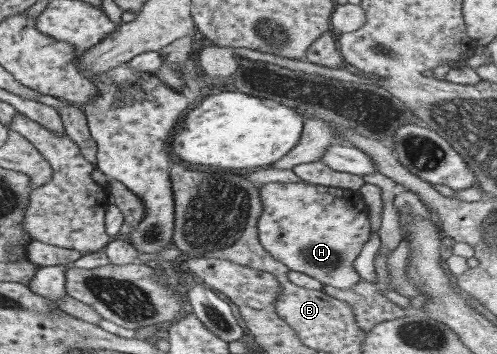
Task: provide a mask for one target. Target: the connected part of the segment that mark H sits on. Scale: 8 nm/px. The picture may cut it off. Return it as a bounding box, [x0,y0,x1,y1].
[256,182,370,290]

